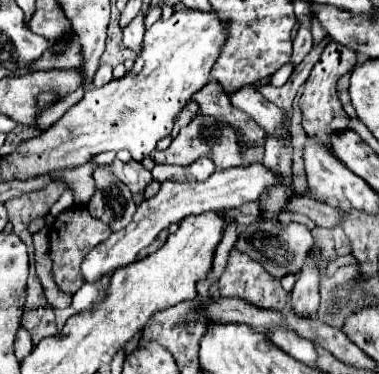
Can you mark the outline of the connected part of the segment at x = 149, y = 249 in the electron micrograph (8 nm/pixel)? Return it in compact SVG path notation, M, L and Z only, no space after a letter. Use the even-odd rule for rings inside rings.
M165 229L165 231L161 231L161 233L155 237L155 241L153 241L151 245L147 245L145 249L142 249L139 252L139 259L141 259L141 257L147 257L147 255L151 255L151 253L155 253L155 251L157 251L157 249L159 249L159 247L165 243L167 235L169 235L169 231L167 231L167 229Z

